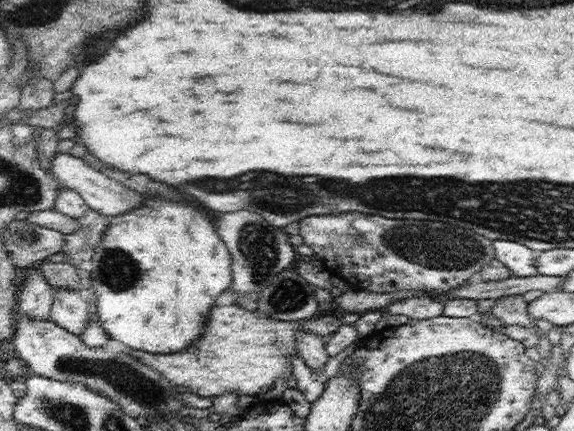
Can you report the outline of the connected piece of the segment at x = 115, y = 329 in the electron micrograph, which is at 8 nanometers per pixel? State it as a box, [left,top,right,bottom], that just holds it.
[90,196,257,354]

